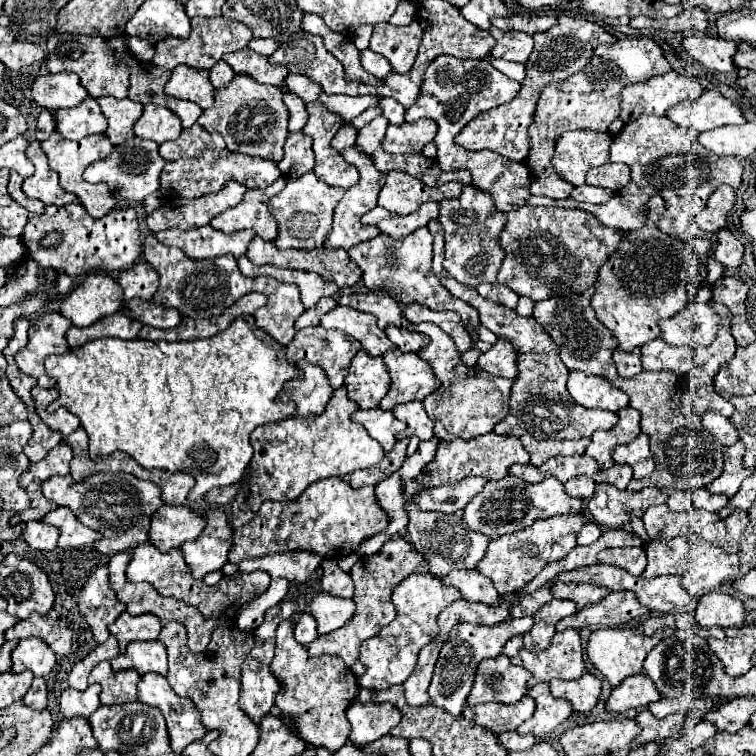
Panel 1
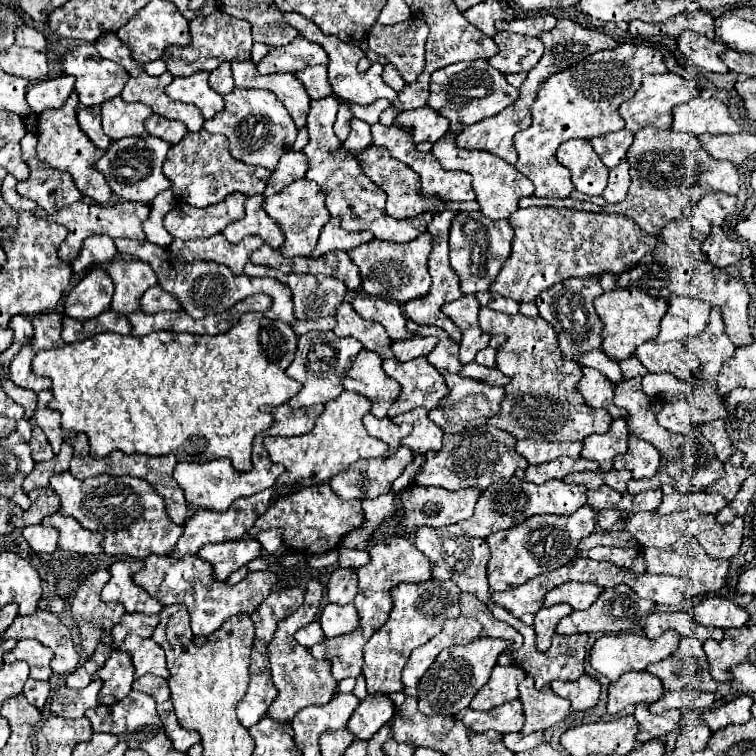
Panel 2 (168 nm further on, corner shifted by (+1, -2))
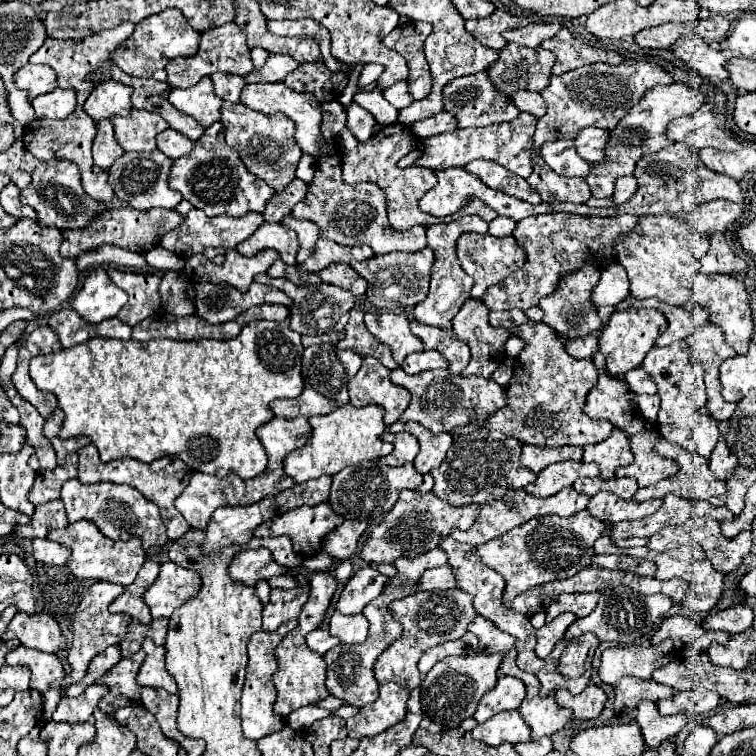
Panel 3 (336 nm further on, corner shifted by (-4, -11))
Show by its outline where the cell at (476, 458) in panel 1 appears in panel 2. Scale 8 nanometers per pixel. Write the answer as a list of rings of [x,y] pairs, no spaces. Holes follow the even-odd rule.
[[[476,426],[462,430],[460,434],[444,434],[444,446],[438,452],[426,452],[426,462],[416,474],[418,486],[440,486],[450,492],[464,488],[486,490],[492,482],[500,478],[510,478],[518,468],[526,470],[528,462],[516,450],[516,438],[506,430],[494,426]]]

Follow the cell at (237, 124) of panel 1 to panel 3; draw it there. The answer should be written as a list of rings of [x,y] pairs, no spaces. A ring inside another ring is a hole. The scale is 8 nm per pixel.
[[[223,103],[221,123],[225,127],[227,145],[239,153],[241,161],[253,175],[261,177],[275,191],[283,191],[293,181],[301,151],[293,137],[293,123],[289,117],[281,113],[265,115],[245,107],[243,103]]]

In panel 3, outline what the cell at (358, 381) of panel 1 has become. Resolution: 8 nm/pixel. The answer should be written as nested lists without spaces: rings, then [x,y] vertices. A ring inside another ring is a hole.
[[[363,357],[363,367],[349,383],[351,405],[381,405],[385,409],[385,425],[395,423],[407,409],[411,393],[389,381],[389,369],[373,357]]]

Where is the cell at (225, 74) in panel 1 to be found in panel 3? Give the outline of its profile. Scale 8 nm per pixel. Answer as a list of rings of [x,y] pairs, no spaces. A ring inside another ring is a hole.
[[[213,73],[211,75],[215,93],[229,103],[239,103],[239,93],[241,87],[245,87],[245,79],[239,75],[231,75],[231,73]]]

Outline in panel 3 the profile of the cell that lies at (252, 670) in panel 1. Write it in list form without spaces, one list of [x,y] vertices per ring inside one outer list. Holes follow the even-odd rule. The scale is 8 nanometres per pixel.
[[[291,619],[287,623],[281,623],[275,631],[257,631],[249,639],[249,667],[247,667],[247,679],[243,687],[243,697],[241,697],[241,725],[243,725],[243,735],[249,739],[261,739],[269,733],[281,731],[285,721],[277,719],[273,715],[273,703],[275,703],[275,685],[273,685],[273,673],[277,671],[277,661],[275,661],[275,647],[281,643],[281,639],[293,631],[299,625],[297,619]]]

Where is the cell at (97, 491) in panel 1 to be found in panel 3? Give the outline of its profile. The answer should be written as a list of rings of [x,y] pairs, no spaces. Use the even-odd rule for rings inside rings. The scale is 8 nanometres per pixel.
[[[71,479],[63,485],[61,499],[65,503],[69,521],[87,519],[95,523],[97,529],[109,539],[127,541],[131,537],[139,537],[145,551],[149,551],[149,547],[165,547],[169,543],[157,505],[129,485],[115,485],[115,483],[83,485],[79,483],[79,479]]]

